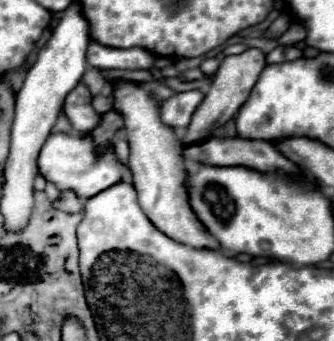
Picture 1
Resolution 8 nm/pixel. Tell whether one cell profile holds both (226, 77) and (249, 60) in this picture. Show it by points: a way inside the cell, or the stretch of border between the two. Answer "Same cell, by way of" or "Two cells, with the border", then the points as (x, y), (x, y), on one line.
Same cell, by way of (237, 65)

